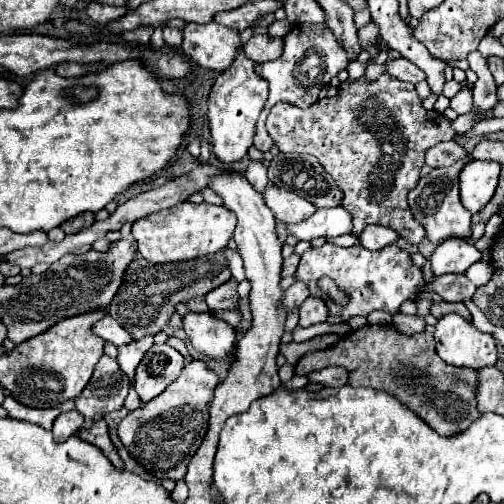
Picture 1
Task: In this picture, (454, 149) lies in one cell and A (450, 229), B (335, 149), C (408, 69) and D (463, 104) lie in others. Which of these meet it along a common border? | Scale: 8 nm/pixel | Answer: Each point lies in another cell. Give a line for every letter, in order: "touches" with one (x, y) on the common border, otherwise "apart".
A: touches (451, 165)
B: touches (434, 145)
C: apart
D: apart

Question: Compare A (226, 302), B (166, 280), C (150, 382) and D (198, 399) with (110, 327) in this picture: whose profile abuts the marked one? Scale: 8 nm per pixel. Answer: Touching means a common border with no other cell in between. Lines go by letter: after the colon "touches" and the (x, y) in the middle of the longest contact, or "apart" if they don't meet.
A: apart
B: touches (119, 324)
C: apart
D: apart

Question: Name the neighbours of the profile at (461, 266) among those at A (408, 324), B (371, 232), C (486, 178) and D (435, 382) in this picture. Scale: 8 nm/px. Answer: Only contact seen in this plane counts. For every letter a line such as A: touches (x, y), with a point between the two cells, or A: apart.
A: apart
B: apart
C: apart
D: apart

